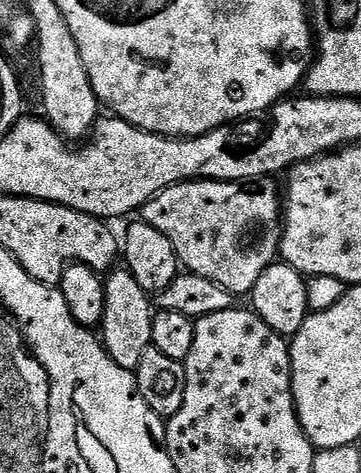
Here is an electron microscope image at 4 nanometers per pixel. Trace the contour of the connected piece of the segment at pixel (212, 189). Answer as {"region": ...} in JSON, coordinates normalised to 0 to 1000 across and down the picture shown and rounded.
{"region":[[[731,376],[704,385],[665,385],[657,381],[518,381],[507,389],[482,389],[457,402],[446,402],[421,423],[404,423],[391,442],[391,463],[413,478],[446,486],[468,512],[479,512],[479,529],[490,529],[499,560],[521,575],[557,579],[557,588],[579,588],[601,596],[623,613],[640,617],[643,628],[681,628],[701,613],[712,588],[723,588],[729,573],[756,556],[765,556],[767,543],[778,533],[778,510],[784,503],[784,469],[778,463],[778,406],[762,400],[765,383],[751,376]]]}

